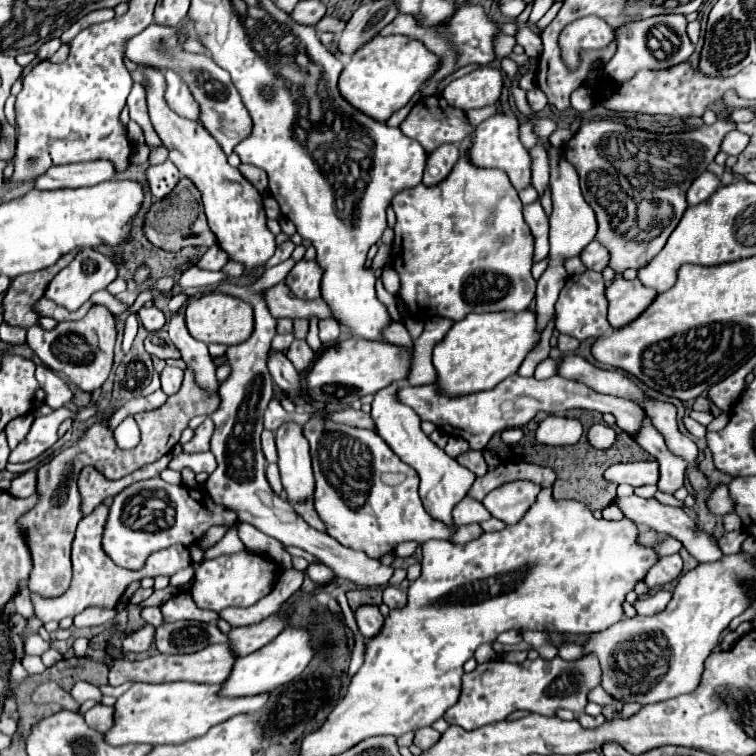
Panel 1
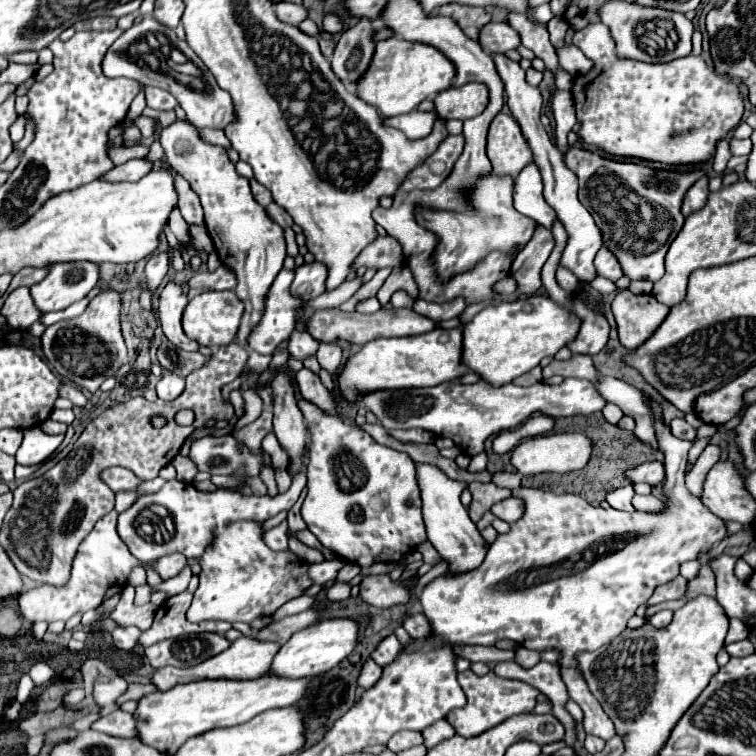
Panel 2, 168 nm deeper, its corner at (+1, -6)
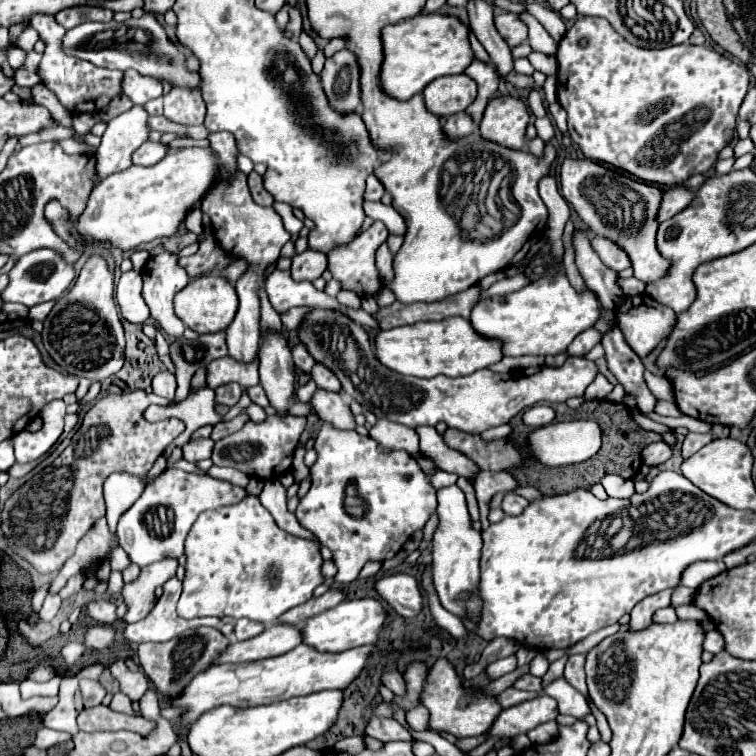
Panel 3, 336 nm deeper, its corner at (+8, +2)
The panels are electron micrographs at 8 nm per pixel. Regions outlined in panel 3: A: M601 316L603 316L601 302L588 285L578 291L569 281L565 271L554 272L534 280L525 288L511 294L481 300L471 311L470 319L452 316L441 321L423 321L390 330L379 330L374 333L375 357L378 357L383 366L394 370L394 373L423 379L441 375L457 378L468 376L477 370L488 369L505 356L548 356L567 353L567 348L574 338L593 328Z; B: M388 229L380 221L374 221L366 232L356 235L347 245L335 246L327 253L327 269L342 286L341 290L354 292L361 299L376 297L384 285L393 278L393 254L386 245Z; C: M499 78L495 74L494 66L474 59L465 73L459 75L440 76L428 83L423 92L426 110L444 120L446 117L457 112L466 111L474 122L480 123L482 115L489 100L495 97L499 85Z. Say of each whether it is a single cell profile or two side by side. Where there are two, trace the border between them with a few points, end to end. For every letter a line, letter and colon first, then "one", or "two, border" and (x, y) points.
A: two, border (470, 319), (470, 324), (476, 331), (502, 342), (502, 352), (505, 355)
B: two, border (384, 243), (375, 250), (374, 263), (381, 280), (385, 284)
C: two, border (464, 73), (476, 85), (476, 96), (466, 110)

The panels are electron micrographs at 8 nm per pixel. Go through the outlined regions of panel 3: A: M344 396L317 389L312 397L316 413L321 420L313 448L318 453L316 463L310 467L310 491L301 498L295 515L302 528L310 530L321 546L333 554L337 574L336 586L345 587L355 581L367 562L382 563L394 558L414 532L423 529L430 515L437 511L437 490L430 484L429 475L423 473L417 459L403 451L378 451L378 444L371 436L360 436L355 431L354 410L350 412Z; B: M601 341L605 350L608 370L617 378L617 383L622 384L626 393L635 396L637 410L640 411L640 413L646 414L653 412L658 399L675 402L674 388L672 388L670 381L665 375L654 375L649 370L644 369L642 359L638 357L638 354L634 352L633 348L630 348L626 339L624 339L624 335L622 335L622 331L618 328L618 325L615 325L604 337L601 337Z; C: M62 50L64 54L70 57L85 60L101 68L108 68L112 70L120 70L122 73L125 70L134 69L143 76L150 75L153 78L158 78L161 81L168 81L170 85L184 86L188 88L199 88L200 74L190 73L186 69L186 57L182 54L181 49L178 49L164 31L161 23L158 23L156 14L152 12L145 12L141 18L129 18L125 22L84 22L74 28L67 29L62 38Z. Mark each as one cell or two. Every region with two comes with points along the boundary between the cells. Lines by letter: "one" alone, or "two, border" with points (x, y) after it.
A: two, border (321, 423), (329, 423), (338, 429), (354, 430)
B: two, border (645, 369), (642, 375), (643, 380), (656, 400)
C: one

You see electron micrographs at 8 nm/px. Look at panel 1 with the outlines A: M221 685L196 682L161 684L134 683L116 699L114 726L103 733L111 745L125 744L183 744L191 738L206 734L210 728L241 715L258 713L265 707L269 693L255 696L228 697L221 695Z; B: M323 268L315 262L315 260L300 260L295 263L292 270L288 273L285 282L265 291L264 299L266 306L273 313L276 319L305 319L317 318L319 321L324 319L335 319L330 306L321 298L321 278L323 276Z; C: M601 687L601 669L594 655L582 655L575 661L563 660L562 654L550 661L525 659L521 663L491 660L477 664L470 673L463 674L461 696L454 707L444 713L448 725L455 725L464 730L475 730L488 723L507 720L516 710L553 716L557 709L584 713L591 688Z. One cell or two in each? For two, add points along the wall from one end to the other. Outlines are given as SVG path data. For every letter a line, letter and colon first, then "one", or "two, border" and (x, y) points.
A: one
B: two, border (285, 282), (285, 285), (301, 299), (320, 298)
C: one

